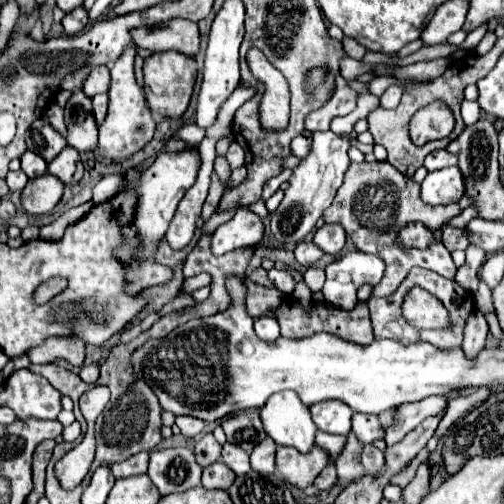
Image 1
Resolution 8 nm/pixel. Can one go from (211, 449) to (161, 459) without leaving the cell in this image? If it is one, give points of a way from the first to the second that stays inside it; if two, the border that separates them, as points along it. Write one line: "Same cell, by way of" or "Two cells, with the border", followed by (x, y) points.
Two cells, with the border (191, 446), (194, 449), (194, 454), (196, 460), (198, 461), (198, 464), (203, 469)

